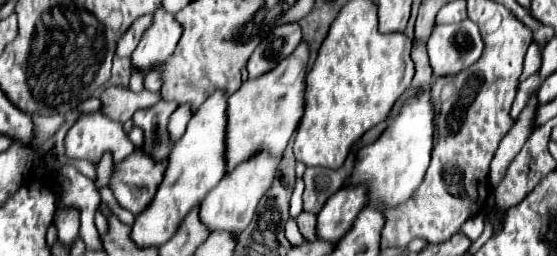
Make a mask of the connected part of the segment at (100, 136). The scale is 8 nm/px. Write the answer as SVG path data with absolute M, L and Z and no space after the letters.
M98 112L80 116L80 120L68 130L64 148L68 160L88 160L92 164L98 164L106 152L112 154L114 164L120 164L132 154L132 142L122 124L108 120Z

